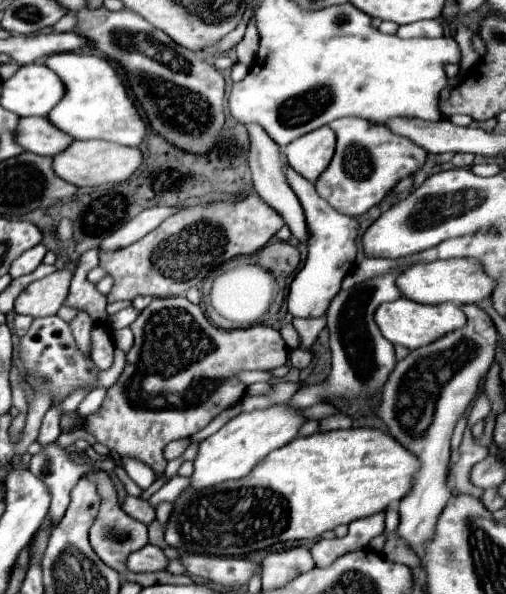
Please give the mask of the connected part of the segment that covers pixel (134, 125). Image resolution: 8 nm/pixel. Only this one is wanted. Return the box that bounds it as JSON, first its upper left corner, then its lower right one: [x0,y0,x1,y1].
[45,52,147,146]

